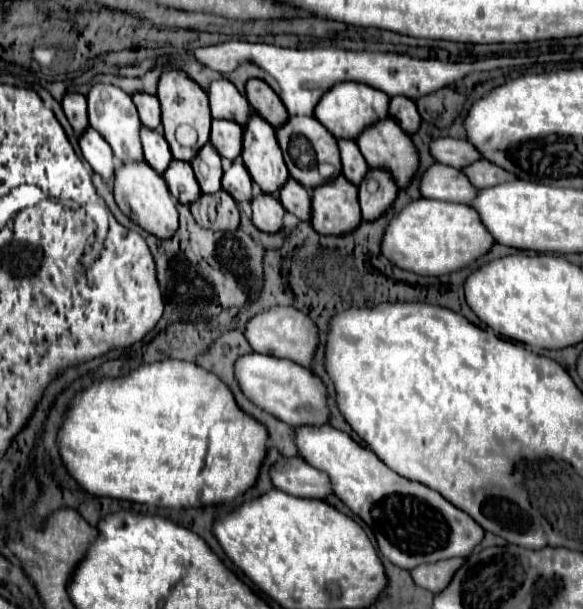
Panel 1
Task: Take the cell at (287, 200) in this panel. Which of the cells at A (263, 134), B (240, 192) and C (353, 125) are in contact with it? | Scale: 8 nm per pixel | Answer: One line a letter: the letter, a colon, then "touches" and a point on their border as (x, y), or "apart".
A: touches (282, 185)
B: apart
C: apart

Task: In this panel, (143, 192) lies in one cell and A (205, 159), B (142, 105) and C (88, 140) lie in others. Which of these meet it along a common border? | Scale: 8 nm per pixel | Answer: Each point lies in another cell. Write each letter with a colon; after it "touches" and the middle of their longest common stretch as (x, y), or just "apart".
A: apart
B: apart
C: touches (114, 169)

